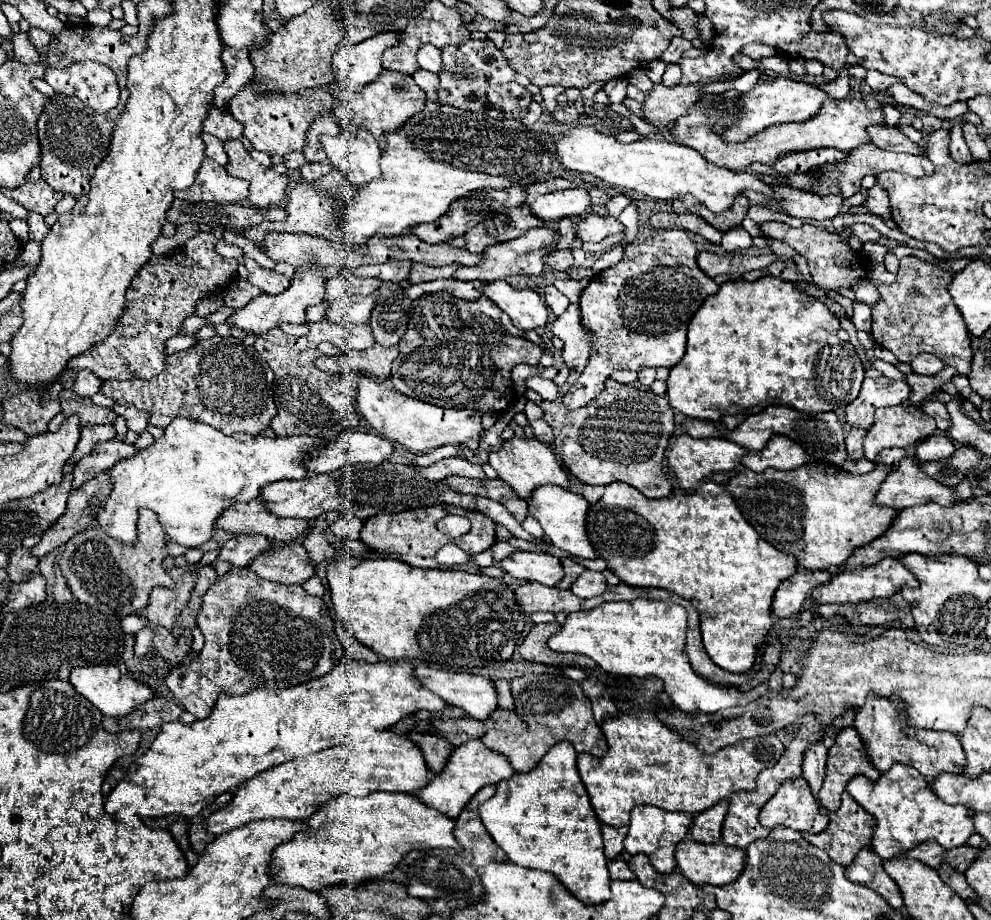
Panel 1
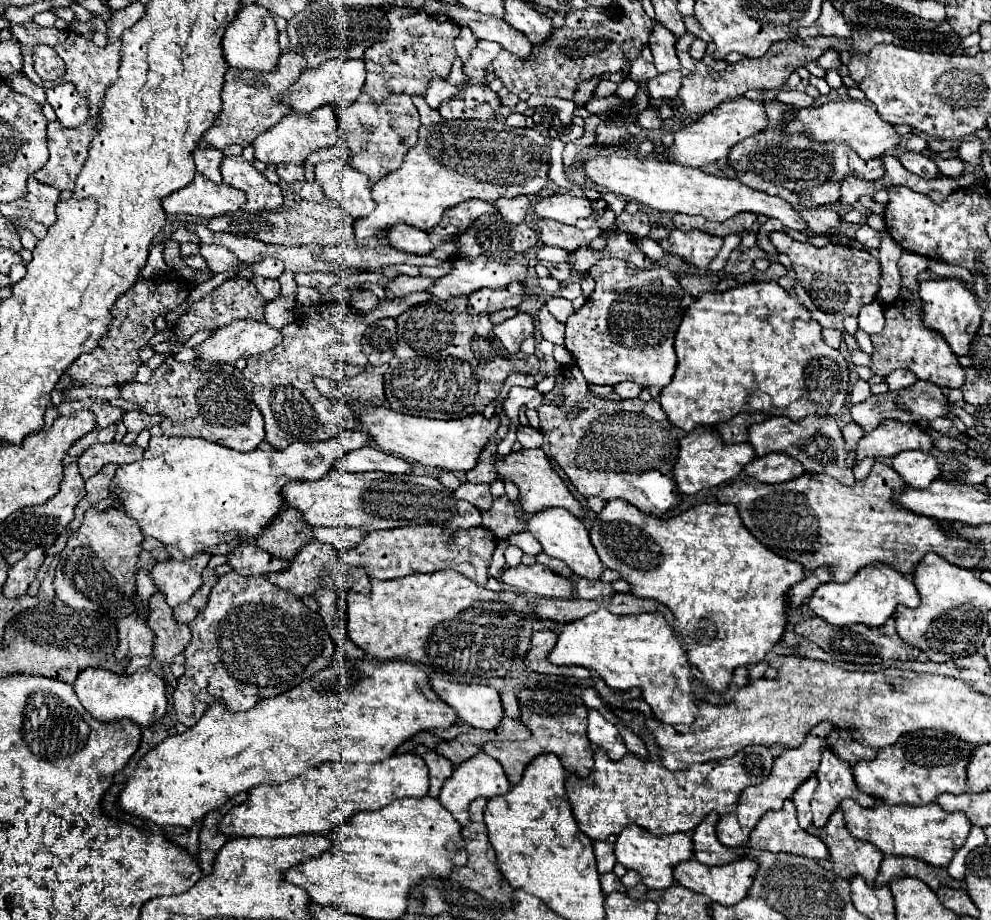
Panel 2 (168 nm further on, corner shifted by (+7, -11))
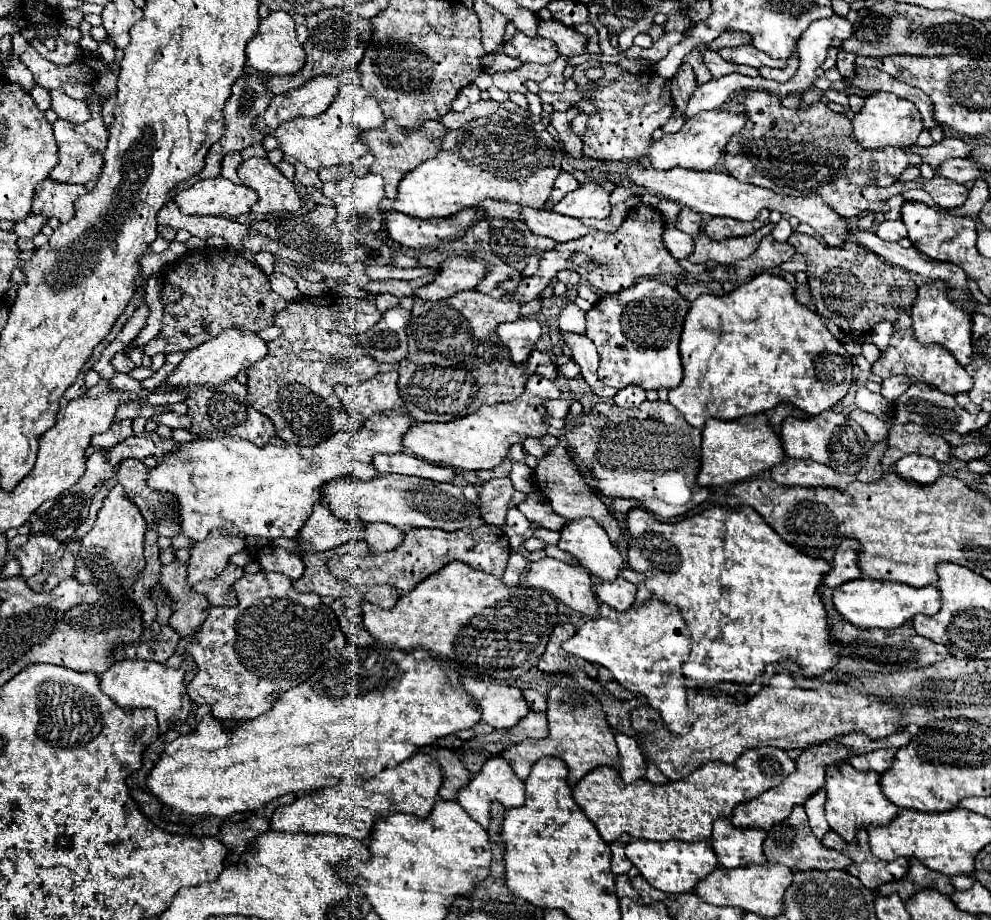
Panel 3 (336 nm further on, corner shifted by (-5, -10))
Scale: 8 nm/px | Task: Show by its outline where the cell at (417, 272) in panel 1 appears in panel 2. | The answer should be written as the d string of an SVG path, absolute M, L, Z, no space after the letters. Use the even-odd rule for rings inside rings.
M399 275L393 281L389 281L387 289L393 291L395 297L405 297L411 291L427 291L433 285L433 279L427 277L409 277L409 275Z

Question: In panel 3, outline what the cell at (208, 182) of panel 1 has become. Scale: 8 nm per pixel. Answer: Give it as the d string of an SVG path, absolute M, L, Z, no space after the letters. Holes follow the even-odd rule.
M223 176L199 180L195 186L181 190L175 196L175 204L181 208L183 214L223 218L247 214L255 202L257 202L255 190L243 184L233 184Z

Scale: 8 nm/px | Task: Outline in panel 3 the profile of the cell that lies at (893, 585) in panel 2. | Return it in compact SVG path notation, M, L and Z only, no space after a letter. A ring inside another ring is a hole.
M859 578L845 582L843 586L835 588L833 604L839 614L859 626L859 628L897 628L907 620L913 620L917 614L931 616L937 614L941 608L941 592L935 586L913 588L909 584L891 582L891 580L875 580L875 578Z

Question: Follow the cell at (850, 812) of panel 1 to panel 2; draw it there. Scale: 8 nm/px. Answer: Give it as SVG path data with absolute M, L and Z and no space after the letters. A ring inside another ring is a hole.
M841 807L829 817L825 825L823 843L829 849L829 859L821 861L821 865L843 879L851 879L861 875L869 885L875 883L879 865L883 861L883 853L869 841L861 841L851 835Z

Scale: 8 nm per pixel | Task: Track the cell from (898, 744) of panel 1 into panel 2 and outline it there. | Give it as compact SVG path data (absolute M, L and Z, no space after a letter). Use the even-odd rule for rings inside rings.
M937 731L907 733L893 747L877 751L873 761L857 761L853 765L853 775L861 791L891 805L925 805L937 799L941 793L961 795L967 791L965 767L971 751L973 745Z

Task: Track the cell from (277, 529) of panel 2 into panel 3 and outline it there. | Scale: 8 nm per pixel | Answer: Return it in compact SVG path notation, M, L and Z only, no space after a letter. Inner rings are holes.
M315 504L313 514L297 536L301 542L301 552L323 552L349 540L363 540L365 526L367 524L359 518L353 518L353 522L339 520L329 508L325 508L325 504Z

